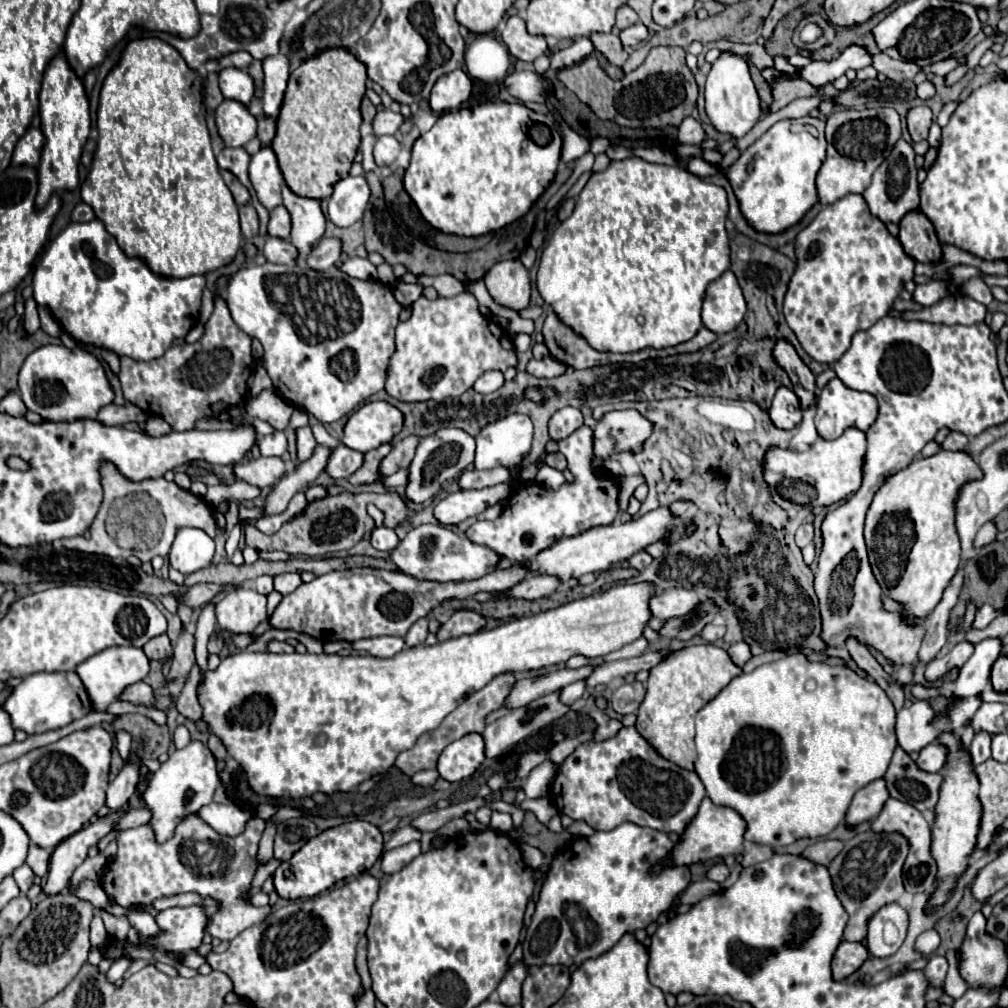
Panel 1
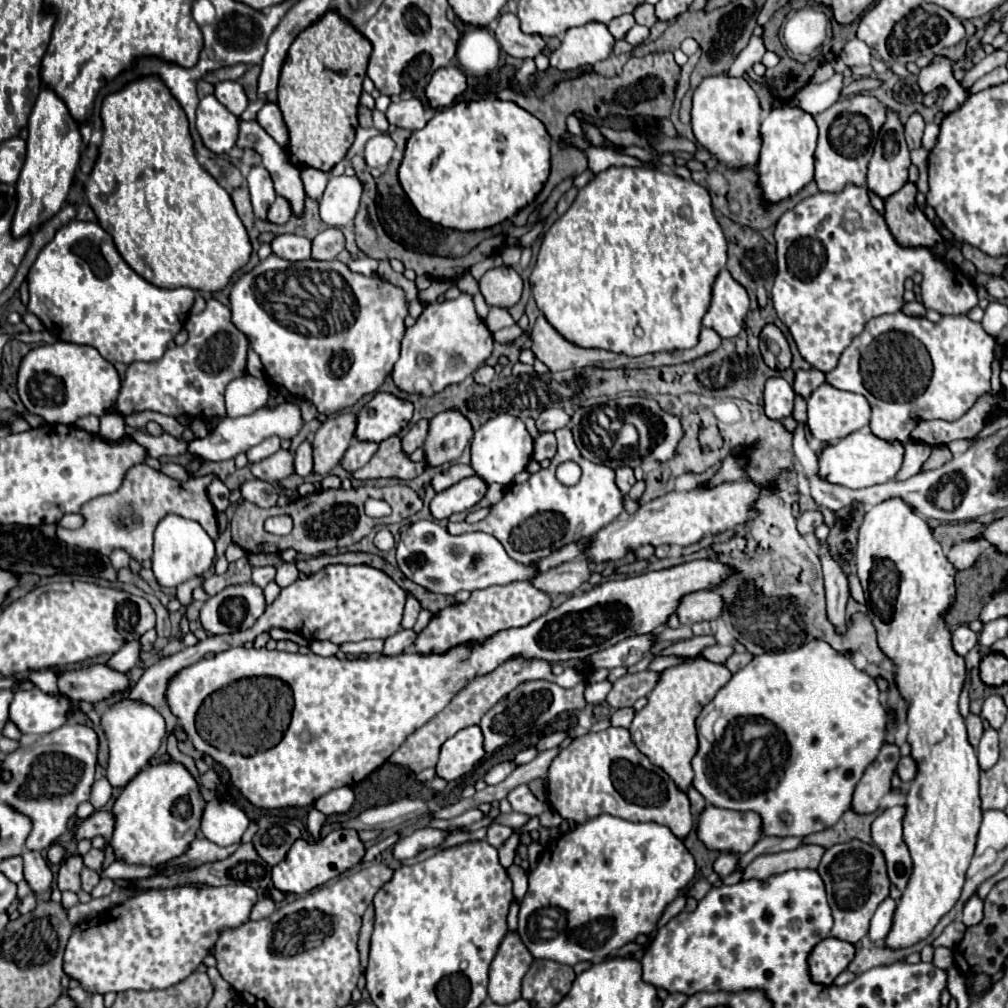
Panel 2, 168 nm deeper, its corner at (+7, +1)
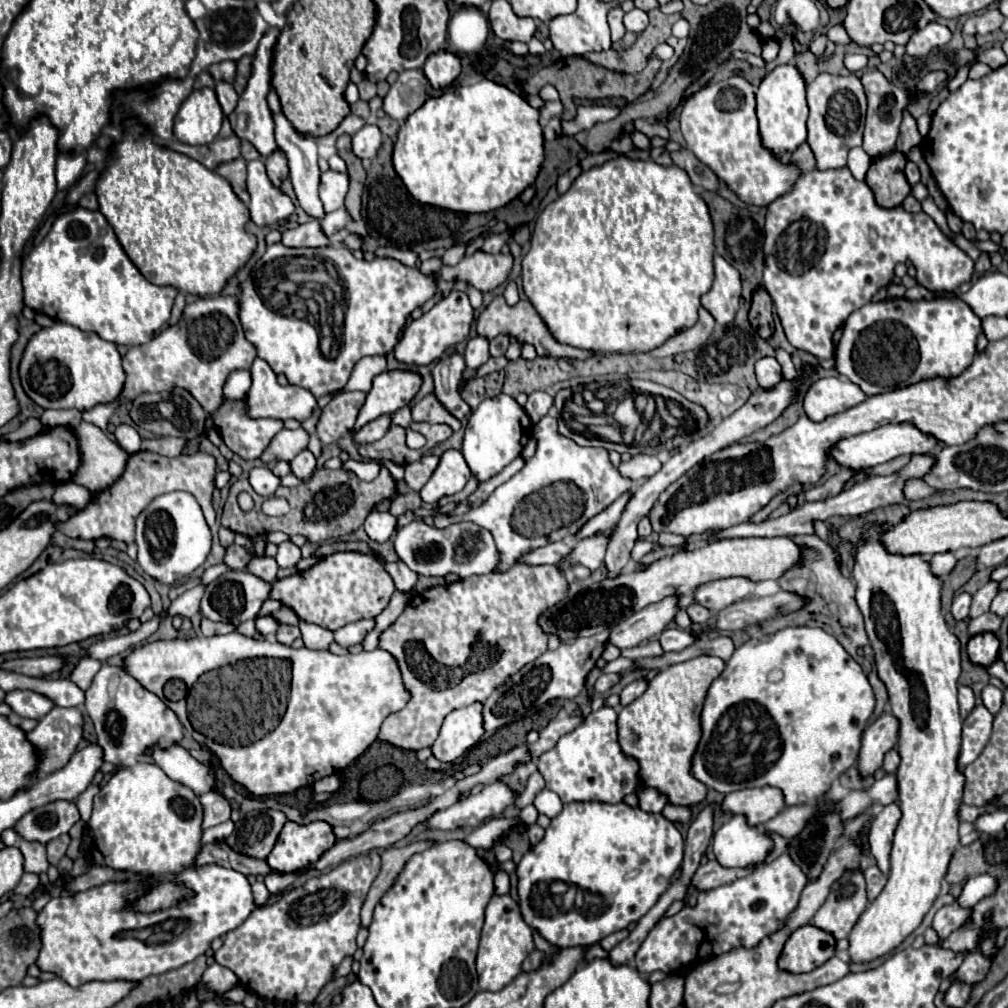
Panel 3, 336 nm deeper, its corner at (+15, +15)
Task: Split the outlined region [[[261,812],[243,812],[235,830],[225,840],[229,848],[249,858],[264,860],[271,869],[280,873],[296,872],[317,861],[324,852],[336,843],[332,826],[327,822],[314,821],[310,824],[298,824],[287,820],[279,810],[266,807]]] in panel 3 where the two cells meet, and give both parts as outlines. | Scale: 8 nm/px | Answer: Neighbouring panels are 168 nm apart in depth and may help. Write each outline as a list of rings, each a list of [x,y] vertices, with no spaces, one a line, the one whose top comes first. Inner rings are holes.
[[[266,807],[261,812],[243,812],[235,830],[225,840],[229,848],[249,858],[266,861],[275,847],[287,818],[283,812]]]
[[[288,820],[266,862],[274,871],[295,873],[296,870],[315,863],[335,845],[336,836],[333,833],[332,826],[327,822],[298,824]]]

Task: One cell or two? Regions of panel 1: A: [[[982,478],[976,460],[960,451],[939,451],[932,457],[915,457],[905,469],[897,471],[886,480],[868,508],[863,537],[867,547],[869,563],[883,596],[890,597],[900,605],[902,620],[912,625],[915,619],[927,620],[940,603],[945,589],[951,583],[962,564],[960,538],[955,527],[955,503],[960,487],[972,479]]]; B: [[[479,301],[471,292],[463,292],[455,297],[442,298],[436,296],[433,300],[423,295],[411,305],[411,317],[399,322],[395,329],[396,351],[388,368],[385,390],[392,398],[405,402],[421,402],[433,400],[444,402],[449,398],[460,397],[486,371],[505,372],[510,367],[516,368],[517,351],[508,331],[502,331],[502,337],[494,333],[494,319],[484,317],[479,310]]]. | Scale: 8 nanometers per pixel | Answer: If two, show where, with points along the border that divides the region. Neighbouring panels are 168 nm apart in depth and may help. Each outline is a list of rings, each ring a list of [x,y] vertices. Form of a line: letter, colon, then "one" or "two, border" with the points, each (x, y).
A: one
B: one

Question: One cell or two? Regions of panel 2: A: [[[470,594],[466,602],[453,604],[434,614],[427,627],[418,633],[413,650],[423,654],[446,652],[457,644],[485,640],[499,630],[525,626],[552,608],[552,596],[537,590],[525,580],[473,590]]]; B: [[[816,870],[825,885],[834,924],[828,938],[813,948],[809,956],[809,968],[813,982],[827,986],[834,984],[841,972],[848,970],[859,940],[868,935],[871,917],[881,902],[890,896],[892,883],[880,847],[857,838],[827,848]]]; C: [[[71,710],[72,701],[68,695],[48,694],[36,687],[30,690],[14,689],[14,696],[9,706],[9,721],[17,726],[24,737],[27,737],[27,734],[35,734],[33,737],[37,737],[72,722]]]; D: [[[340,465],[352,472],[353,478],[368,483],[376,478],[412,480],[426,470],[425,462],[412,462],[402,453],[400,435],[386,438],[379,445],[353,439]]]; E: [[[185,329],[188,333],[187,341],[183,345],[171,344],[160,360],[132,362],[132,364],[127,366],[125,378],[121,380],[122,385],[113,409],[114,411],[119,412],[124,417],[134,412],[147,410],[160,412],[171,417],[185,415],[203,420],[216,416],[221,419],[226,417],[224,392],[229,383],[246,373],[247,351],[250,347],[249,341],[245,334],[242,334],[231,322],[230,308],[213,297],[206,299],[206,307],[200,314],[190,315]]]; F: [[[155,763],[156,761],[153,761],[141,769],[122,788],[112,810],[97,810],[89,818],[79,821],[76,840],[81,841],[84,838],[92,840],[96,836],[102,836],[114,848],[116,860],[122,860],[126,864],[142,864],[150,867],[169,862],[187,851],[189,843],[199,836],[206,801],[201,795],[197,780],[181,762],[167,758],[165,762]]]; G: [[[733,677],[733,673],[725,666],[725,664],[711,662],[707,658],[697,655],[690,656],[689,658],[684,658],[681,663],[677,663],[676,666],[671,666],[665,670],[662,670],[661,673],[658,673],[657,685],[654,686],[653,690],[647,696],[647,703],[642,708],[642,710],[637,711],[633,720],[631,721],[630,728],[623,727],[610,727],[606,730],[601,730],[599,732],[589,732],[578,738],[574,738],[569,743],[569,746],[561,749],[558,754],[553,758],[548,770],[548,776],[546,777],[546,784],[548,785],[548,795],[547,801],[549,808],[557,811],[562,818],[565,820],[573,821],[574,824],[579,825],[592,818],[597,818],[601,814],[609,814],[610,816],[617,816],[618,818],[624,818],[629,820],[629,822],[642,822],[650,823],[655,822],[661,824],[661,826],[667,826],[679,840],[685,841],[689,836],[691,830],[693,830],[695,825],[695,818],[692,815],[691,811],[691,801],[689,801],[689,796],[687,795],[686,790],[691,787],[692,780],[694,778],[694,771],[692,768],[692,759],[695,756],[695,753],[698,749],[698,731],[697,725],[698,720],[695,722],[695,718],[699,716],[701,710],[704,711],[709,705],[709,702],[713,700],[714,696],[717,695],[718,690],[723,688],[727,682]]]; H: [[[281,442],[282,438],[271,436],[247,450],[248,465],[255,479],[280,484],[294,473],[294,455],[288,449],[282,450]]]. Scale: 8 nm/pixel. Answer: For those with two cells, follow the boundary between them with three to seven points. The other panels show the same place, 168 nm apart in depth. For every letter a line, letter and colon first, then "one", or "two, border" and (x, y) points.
A: one
B: two, border (830, 935), (850, 941), (856, 945)
C: one
D: two, border (378, 445), (368, 461), (352, 473)
E: one
F: two, border (112, 810), (115, 818), (115, 828), (112, 831), (109, 842)
G: two, border (628, 729), (629, 737), (634, 745), (685, 791)
H: two, border (280, 449), (258, 461), (249, 463)

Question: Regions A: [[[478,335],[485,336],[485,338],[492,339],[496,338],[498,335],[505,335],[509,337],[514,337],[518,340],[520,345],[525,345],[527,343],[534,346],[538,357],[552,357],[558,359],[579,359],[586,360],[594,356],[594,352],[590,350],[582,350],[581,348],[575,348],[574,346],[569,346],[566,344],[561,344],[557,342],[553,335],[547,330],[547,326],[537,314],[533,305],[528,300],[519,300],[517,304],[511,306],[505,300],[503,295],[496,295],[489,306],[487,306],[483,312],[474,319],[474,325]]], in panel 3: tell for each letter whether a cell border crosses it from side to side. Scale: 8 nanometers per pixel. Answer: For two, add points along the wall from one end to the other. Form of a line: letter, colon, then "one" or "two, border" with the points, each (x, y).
A: one

